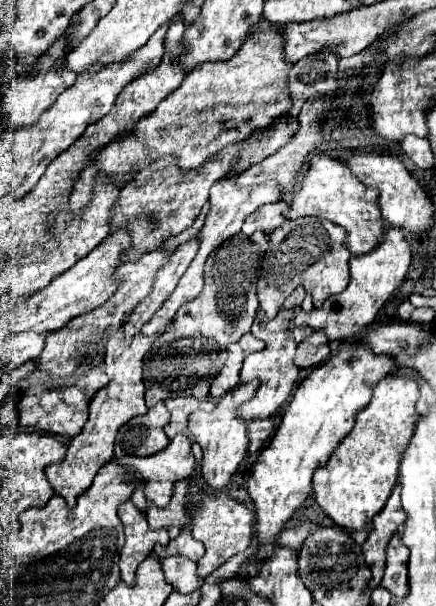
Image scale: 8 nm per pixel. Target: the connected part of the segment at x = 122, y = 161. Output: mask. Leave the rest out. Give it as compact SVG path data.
M260 19L230 61L214 61L194 69L152 115L136 123L132 135L102 149L98 159L84 169L82 179L76 183L70 197L70 211L80 215L84 205L90 203L94 173L102 171L122 179L132 169L144 169L162 155L176 155L182 169L192 169L200 167L206 157L212 157L212 153L218 153L226 145L244 141L254 129L266 127L274 117L292 109L288 73L290 65L286 65L282 53L278 25Z

